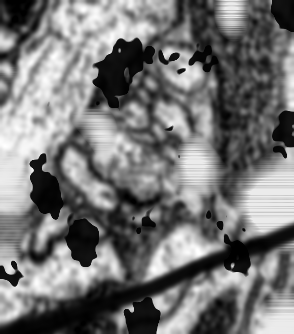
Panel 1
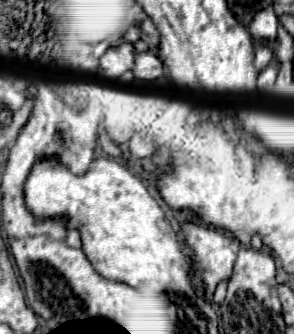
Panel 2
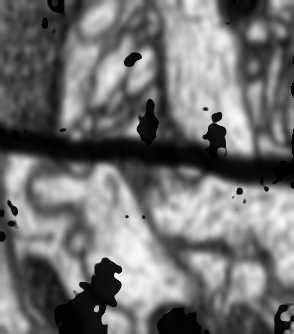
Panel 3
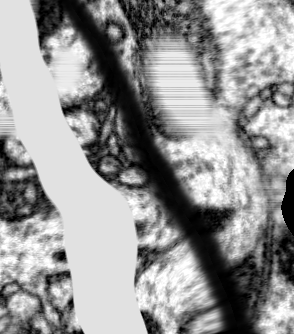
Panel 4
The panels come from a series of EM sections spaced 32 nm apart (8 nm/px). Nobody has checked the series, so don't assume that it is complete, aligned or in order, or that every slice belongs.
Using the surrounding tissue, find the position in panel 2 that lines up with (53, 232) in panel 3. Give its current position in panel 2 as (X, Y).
(51, 231)

